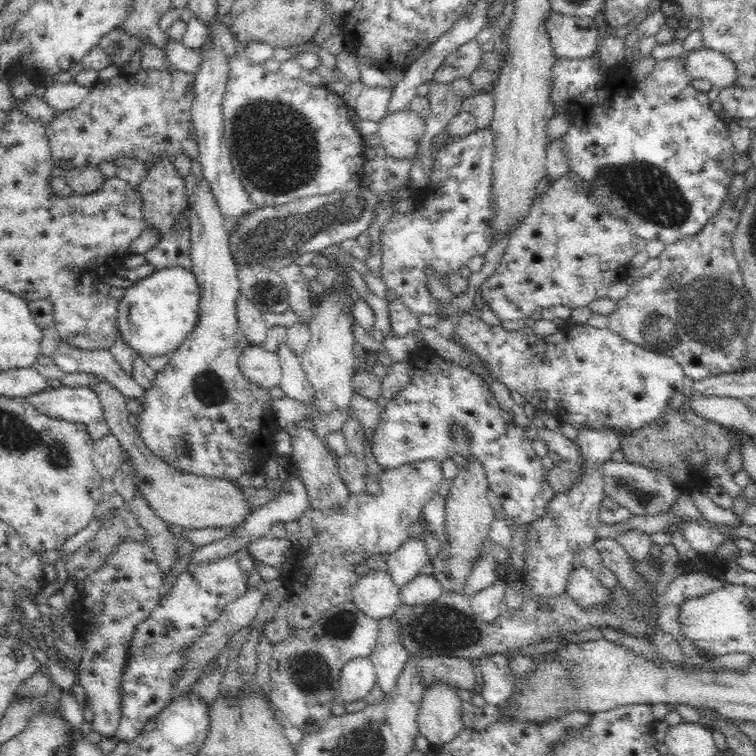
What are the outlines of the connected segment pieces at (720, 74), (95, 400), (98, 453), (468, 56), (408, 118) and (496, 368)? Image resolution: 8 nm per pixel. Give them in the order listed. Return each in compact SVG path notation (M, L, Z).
M701 48L684 52L680 57L683 60L684 70L690 78L708 80L717 89L733 86L737 75L734 63L718 51Z
M89 387L46 389L26 396L27 400L41 413L88 427L93 423L104 423L105 415L98 394Z
M112 433L93 442L92 464L102 479L111 480L114 477L123 461L122 450L122 445Z
M476 39L469 40L439 65L434 74L433 82L446 84L452 83L457 78L467 78L478 69L482 54L478 41Z
M414 108L388 113L379 120L377 137L388 156L414 158L426 130L425 119Z
M466 312L455 331L474 353L488 362L488 370L496 373L498 380L510 391L523 395L535 410L546 410L558 422L570 424L577 430L582 426L598 430L620 430L624 436L656 421L668 408L670 398L682 393L686 376L674 358L624 341L609 328L598 329L584 323L571 329L565 323L556 334L541 340L536 338L532 329L531 324L528 324L510 333L500 324L490 326L481 318Z

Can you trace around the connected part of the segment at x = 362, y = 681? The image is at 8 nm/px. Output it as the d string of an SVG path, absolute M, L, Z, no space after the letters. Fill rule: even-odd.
M369 656L353 658L341 668L339 692L344 703L363 699L376 684L375 666Z

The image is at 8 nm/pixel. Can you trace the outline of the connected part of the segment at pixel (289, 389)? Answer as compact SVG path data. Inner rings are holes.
M284 339L278 344L277 356L282 368L280 390L290 399L298 400L304 405L312 404L314 392L306 379L301 360L288 348Z

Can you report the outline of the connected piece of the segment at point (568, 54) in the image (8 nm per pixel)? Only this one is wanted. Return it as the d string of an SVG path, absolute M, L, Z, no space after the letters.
M552 12L548 22L546 22L546 29L552 41L552 48L554 54L560 58L590 58L592 54L596 54L600 38L598 36L597 27L599 22L590 17L576 17L568 15L560 15L559 13Z

